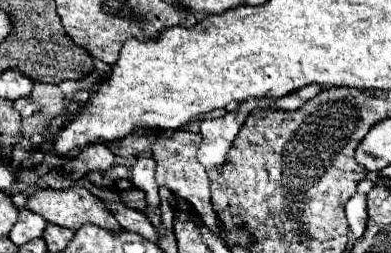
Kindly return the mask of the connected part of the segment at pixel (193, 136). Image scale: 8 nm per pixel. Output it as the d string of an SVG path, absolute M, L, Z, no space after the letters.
M175 131L169 137L159 137L159 141L153 143L153 159L157 163L157 173L155 173L155 181L159 187L167 187L169 191L173 191L177 197L189 201L193 205L193 209L201 215L203 223L207 227L211 227L211 231L219 231L217 229L217 215L211 207L211 191L209 191L209 177L207 171L203 169L203 165L199 165L197 161L197 149L201 143L201 135L199 133L191 133L191 131Z

